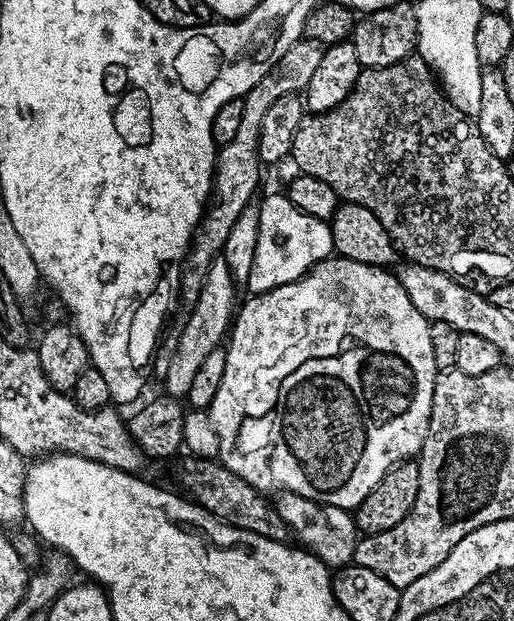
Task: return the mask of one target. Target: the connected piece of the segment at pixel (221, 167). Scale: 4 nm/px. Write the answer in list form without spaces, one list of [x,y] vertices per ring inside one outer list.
[[[306,38],[299,39],[299,42],[294,44],[277,61],[273,69],[266,73],[264,78],[243,97],[244,111],[239,131],[236,132],[235,139],[230,140],[228,145],[217,151],[214,184],[211,186],[212,195],[205,215],[194,230],[190,250],[186,256],[186,261],[183,262],[182,275],[179,278],[178,299],[173,312],[167,319],[167,325],[160,342],[161,348],[152,359],[152,372],[153,375],[155,372],[158,378],[164,378],[168,374],[171,359],[174,358],[180,344],[180,338],[183,336],[184,325],[188,324],[188,320],[194,313],[196,301],[199,300],[199,294],[206,283],[206,276],[210,271],[211,264],[217,261],[221,255],[228,235],[232,232],[232,227],[240,218],[244,208],[251,205],[254,200],[253,196],[258,188],[260,169],[262,169],[262,163],[258,158],[259,136],[269,108],[272,108],[272,104],[276,104],[276,101],[284,95],[305,91],[309,81],[312,80],[313,73],[316,72],[317,65],[323,59],[324,50],[325,46],[318,41]]]

